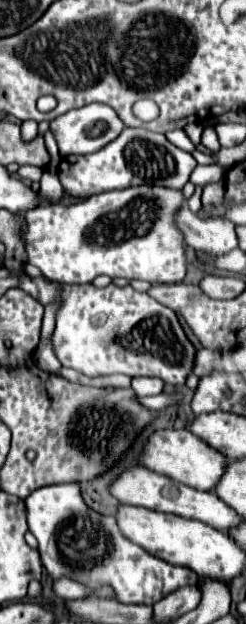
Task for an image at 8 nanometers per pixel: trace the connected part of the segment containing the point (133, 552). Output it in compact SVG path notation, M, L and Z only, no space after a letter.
M78 483L36 489L30 497L26 497L26 509L30 533L38 539L42 565L52 579L70 577L88 587L112 585L120 603L134 605L154 605L184 585L198 585L198 575L192 569L170 565L154 555L148 555L142 547L126 541L126 537L118 533L114 517L100 515L86 507L80 497Z

